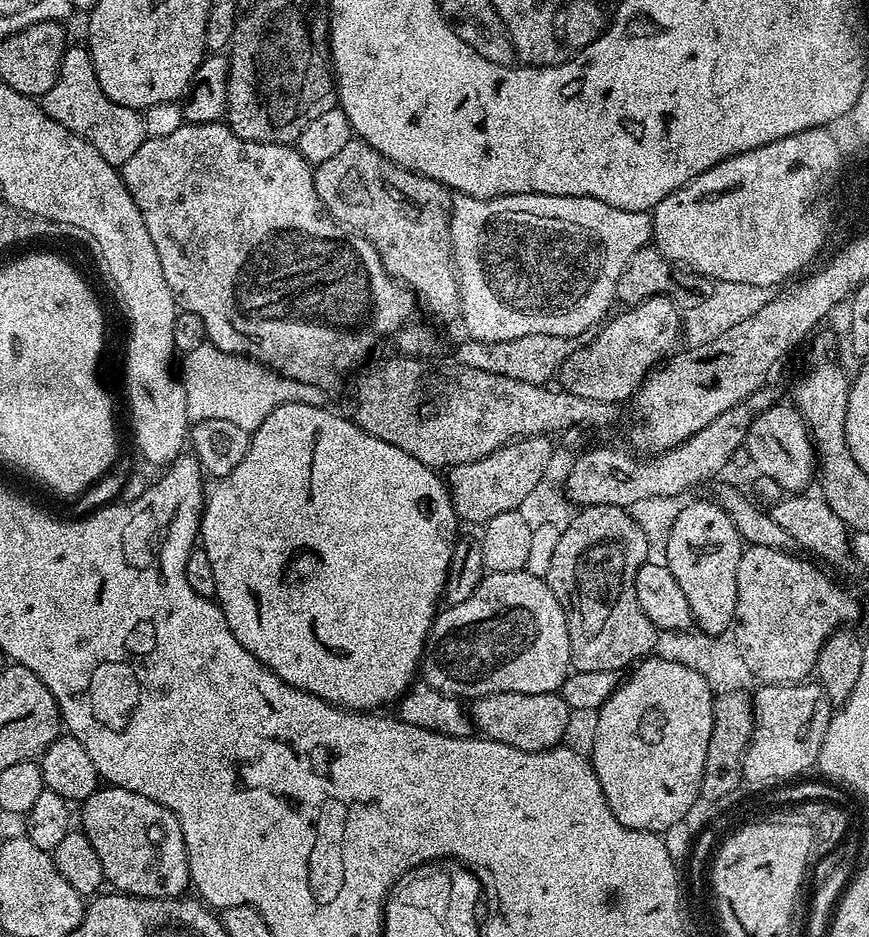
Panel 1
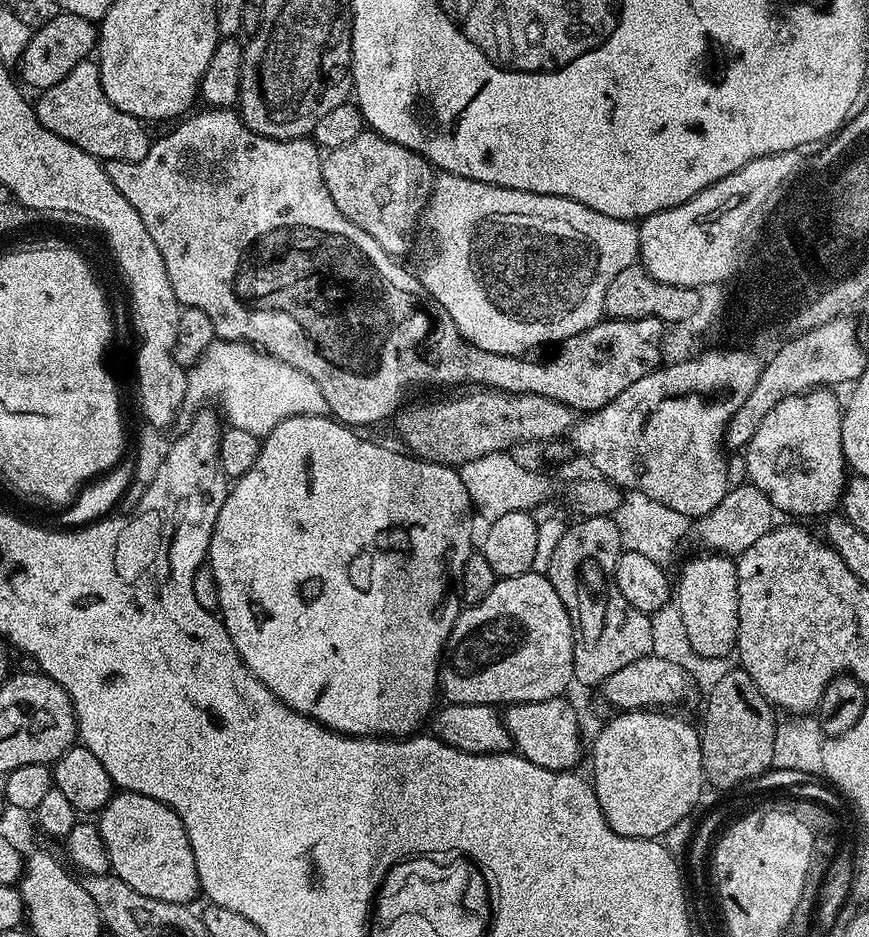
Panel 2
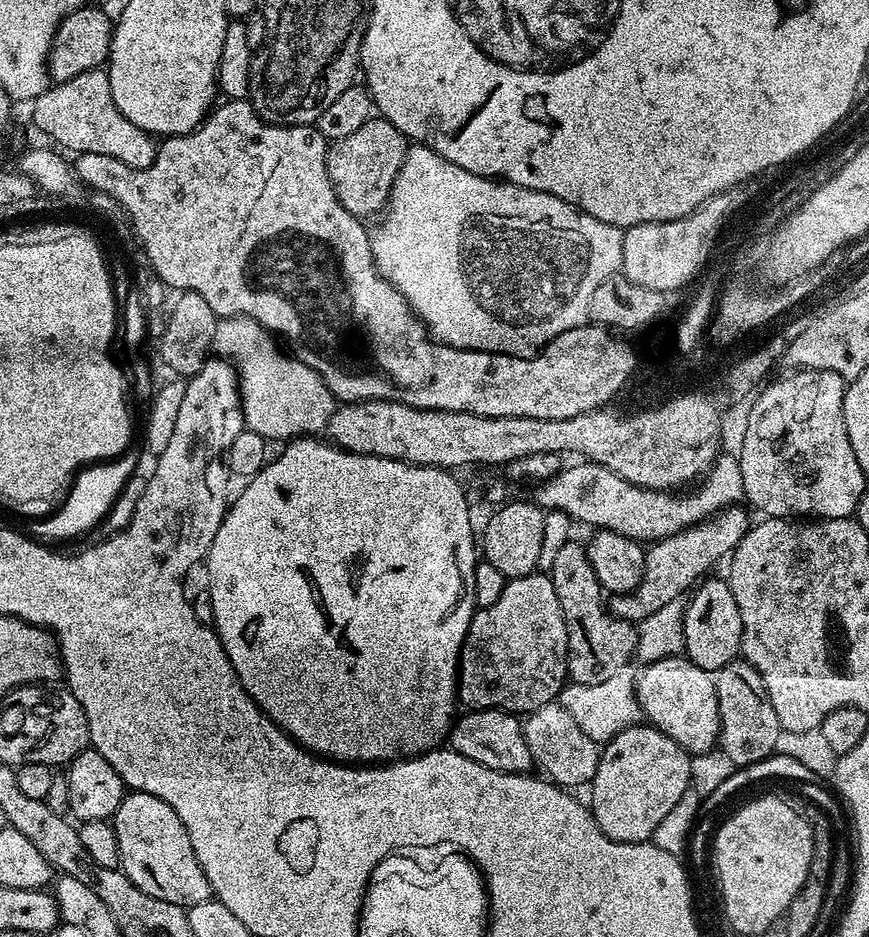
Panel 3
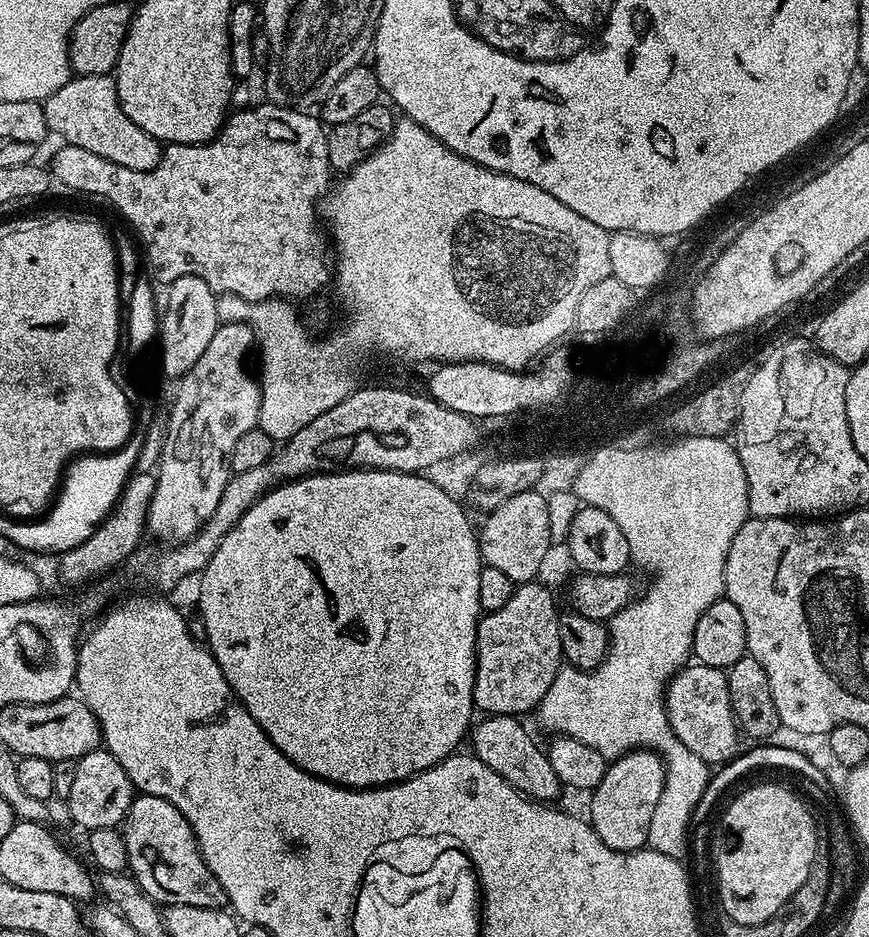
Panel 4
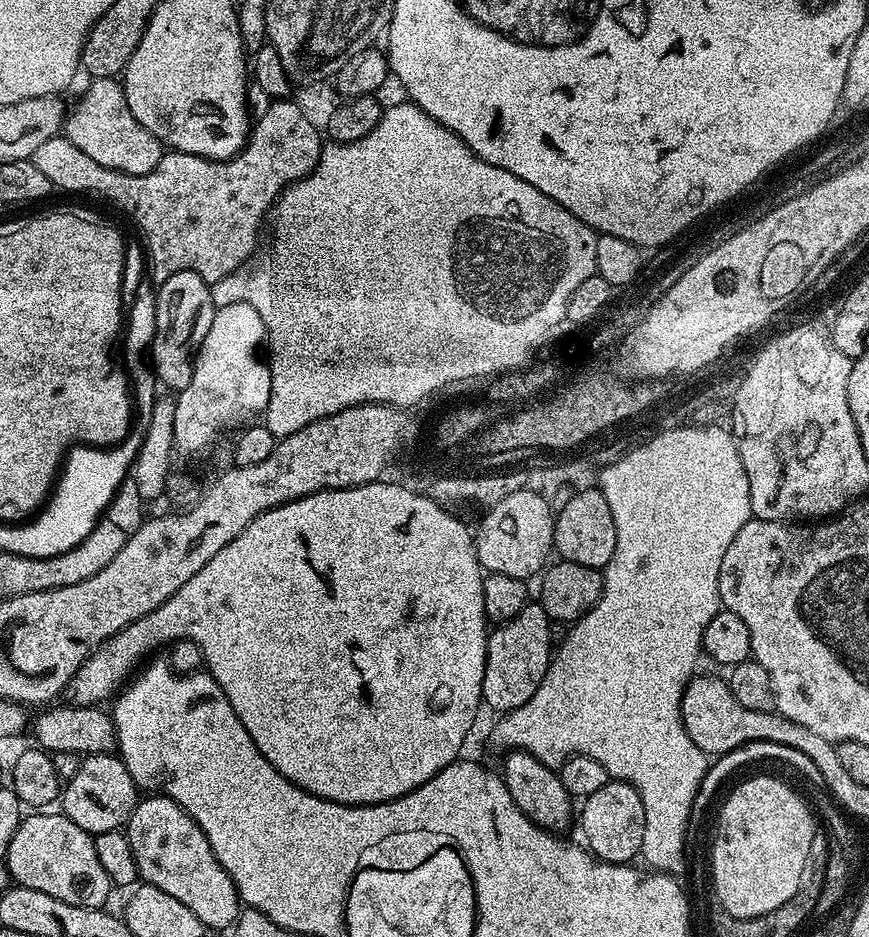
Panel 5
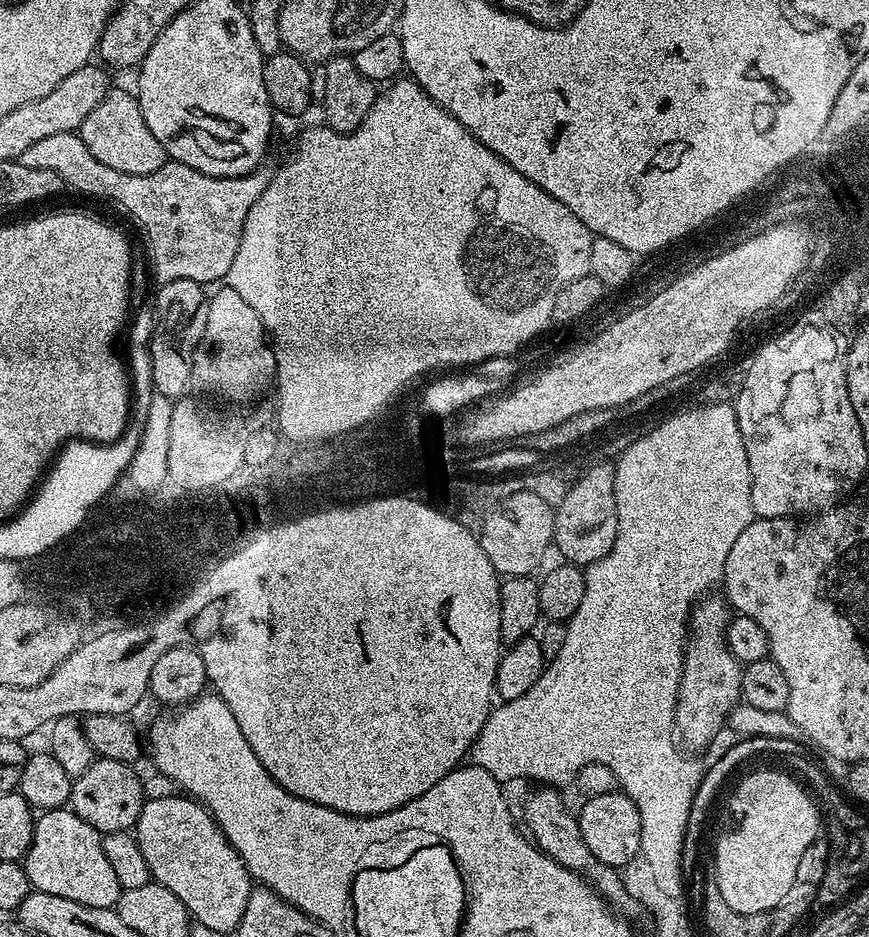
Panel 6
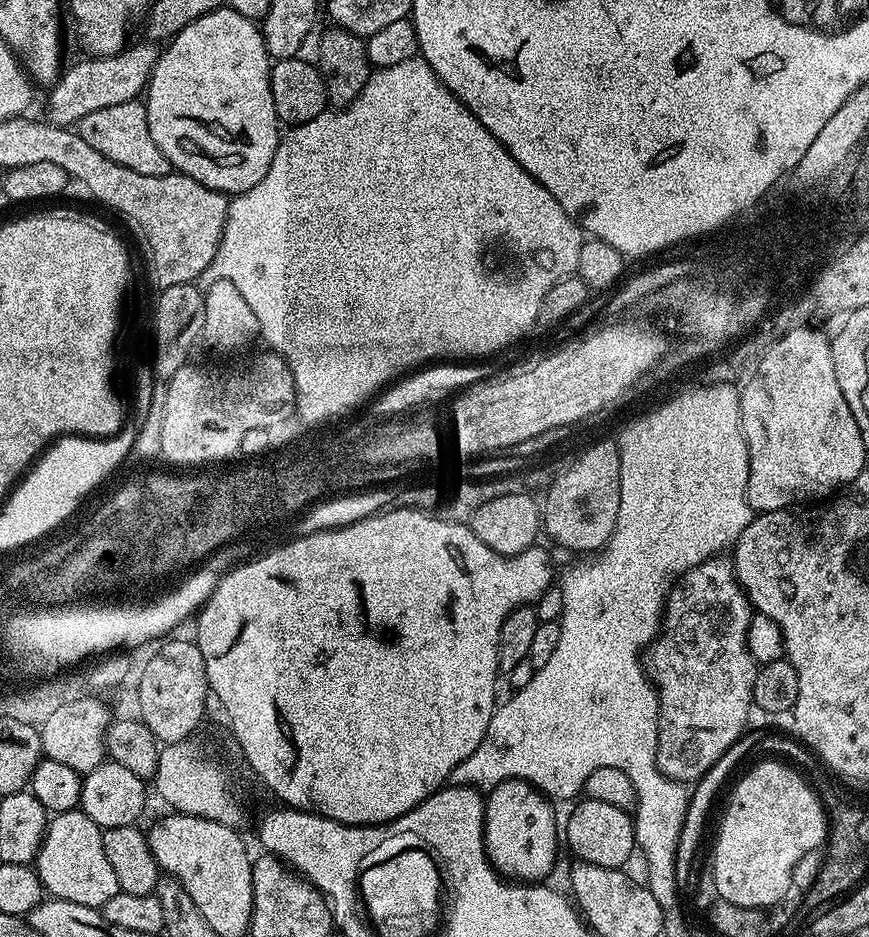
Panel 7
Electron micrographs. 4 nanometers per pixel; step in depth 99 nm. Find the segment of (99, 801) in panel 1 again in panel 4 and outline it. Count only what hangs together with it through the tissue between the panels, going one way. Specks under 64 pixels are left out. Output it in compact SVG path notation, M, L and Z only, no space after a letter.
M137 795L122 825L130 875L157 905L181 904L224 908L228 896L206 866L192 828L170 802L160 796Z

